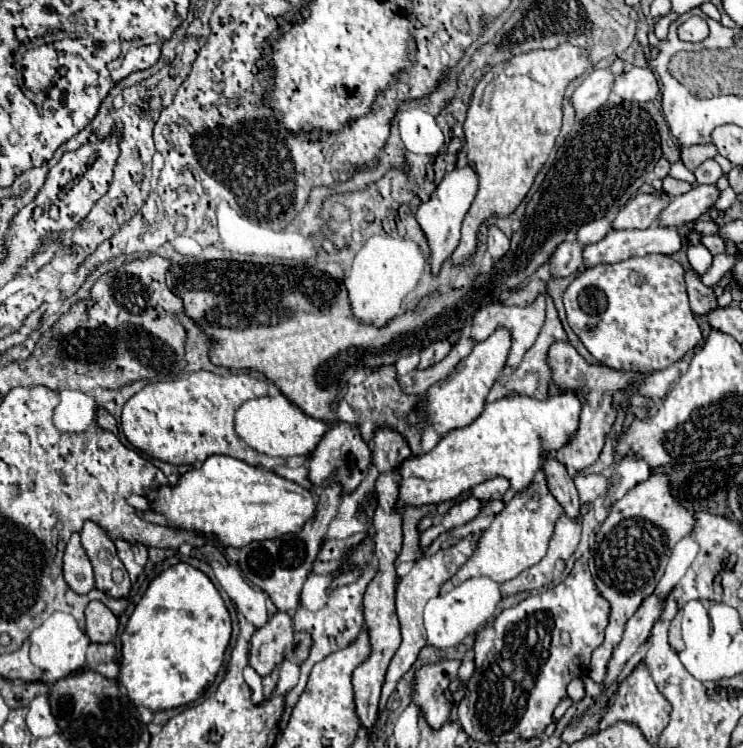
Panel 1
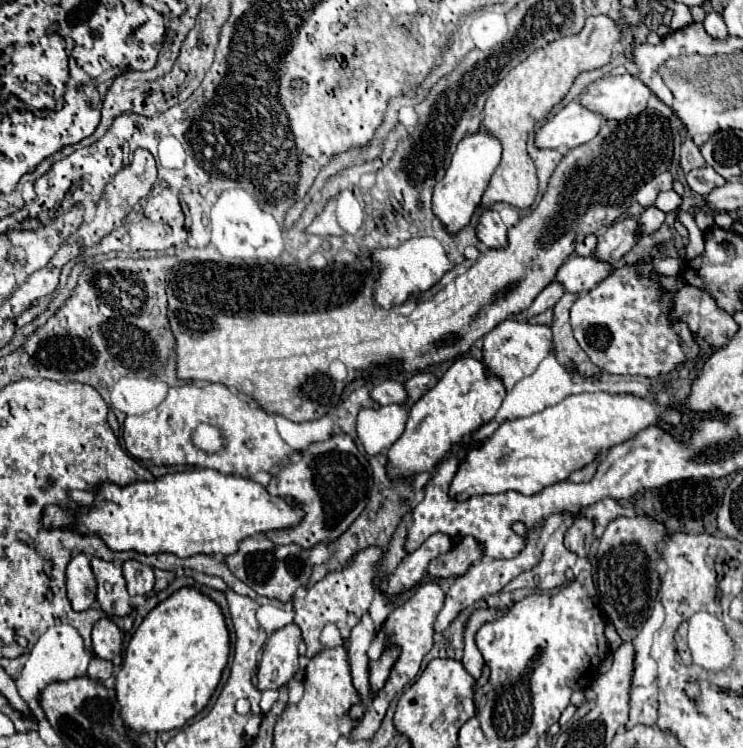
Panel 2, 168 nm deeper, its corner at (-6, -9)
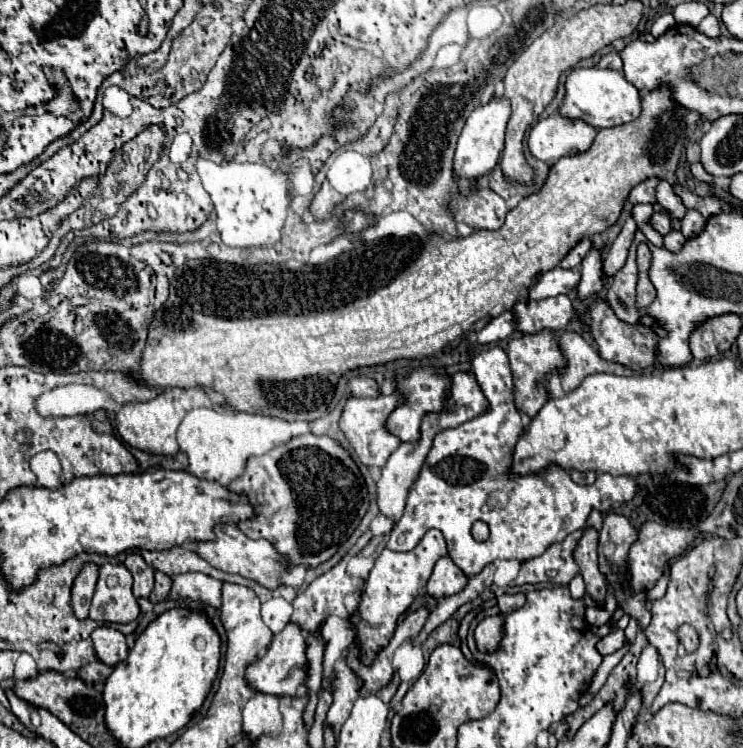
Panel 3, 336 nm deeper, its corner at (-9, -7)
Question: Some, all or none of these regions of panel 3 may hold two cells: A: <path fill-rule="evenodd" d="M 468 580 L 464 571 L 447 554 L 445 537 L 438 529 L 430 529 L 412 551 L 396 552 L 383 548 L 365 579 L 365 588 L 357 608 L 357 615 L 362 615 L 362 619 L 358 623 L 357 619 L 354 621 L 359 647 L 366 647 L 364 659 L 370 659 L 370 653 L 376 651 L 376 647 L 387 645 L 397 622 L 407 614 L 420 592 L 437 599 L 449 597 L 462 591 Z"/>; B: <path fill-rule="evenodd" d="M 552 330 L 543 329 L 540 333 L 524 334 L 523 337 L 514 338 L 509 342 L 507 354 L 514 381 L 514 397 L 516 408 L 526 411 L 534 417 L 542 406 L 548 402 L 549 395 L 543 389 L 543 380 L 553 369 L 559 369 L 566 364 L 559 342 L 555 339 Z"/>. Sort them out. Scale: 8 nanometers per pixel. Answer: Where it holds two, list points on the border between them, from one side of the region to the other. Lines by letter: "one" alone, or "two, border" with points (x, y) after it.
A: two, border (447, 554), (442, 556), (433, 565), (423, 591)
B: one

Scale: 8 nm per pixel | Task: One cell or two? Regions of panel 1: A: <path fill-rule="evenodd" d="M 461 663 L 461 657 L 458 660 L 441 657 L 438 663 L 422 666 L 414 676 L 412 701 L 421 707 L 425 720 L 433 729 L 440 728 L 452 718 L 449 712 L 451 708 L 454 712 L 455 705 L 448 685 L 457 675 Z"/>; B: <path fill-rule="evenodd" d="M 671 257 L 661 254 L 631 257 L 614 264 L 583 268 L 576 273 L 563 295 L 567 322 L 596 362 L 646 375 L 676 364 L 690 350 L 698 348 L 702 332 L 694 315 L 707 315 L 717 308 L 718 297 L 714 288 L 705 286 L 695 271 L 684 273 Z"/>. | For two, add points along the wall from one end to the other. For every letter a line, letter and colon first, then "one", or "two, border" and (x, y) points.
A: one
B: two, border (684, 273), (683, 277), (685, 279), (689, 307), (694, 314)

